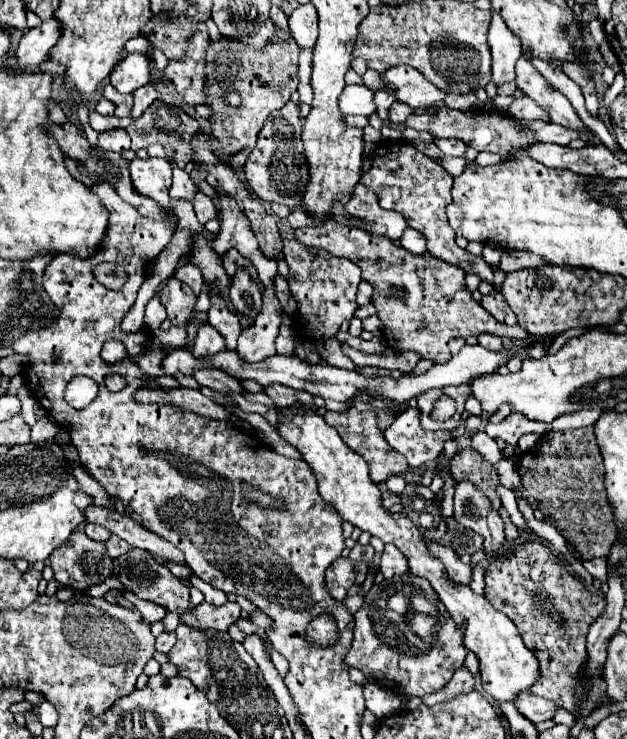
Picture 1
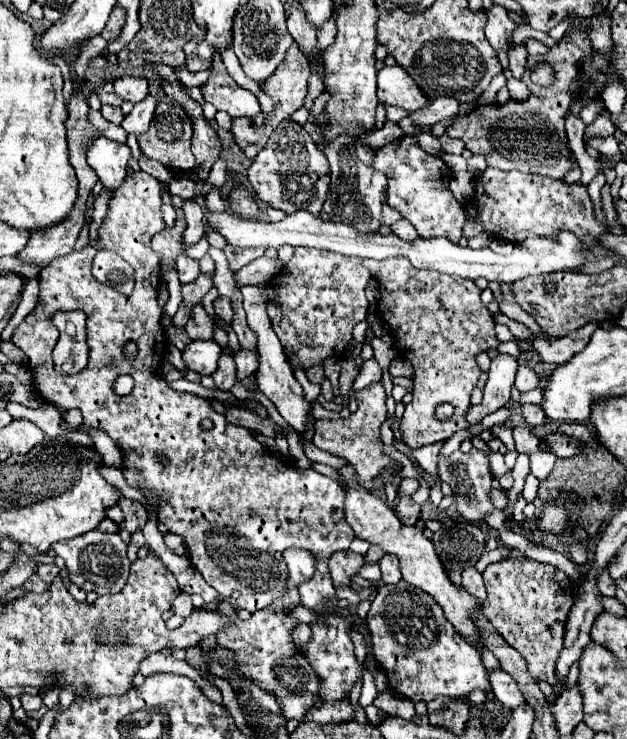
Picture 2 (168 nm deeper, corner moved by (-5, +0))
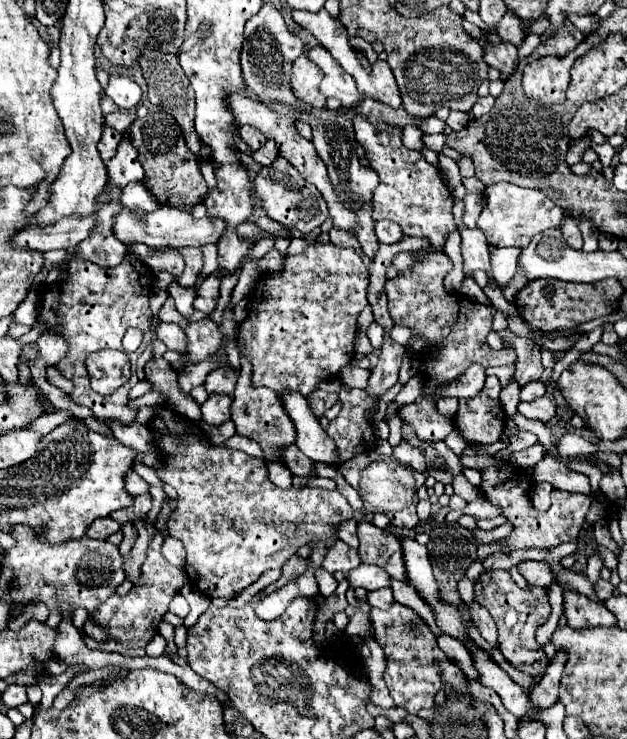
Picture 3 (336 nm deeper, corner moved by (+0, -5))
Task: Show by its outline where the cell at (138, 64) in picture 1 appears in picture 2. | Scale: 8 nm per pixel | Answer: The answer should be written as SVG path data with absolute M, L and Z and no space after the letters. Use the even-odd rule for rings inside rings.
M125 75L125 77L115 79L113 83L115 83L115 93L123 101L139 103L149 93L149 81L145 77L129 77L129 75Z

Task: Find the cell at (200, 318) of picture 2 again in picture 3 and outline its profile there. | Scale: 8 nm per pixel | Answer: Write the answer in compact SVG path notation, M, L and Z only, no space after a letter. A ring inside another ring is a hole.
M210 318L190 322L184 328L188 340L188 358L192 364L214 358L222 346L222 334Z

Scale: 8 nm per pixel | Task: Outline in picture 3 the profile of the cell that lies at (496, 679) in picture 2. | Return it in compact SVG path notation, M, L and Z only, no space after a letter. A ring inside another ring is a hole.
M442 634L442 636L438 636L438 646L442 648L442 652L444 652L464 674L468 674L468 676L474 678L474 680L478 678L478 670L476 670L474 664L472 664L472 656L470 656L468 648L466 648L460 640Z

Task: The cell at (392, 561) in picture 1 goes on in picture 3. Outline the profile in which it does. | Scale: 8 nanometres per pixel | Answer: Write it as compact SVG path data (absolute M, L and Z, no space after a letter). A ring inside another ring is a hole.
M360 564L358 568L346 572L344 578L348 580L350 588L354 588L354 590L362 586L370 592L370 590L390 586L390 576L382 568L376 568L376 566L370 566L370 564Z

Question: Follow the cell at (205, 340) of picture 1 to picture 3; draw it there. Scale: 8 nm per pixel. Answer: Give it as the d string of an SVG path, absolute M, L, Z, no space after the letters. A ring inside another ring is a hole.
M212 394L200 408L202 410L202 420L210 426L224 424L226 420L230 420L230 404L232 404L230 396Z

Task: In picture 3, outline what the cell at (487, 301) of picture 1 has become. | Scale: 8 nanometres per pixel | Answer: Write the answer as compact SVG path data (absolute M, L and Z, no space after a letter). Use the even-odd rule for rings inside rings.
M504 332L504 338L508 338L512 342L512 348L518 354L516 372L514 372L514 378L518 380L518 384L524 386L528 382L540 380L544 368L542 368L542 362L540 362L538 344L534 340L530 340L530 338L520 338L520 336L512 334L512 332Z

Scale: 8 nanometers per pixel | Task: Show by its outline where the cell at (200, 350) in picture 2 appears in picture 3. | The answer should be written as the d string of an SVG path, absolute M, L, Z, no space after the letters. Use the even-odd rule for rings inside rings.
M152 318L152 324L156 326L156 328L154 328L156 338L158 338L160 342L164 342L166 348L178 350L180 354L186 352L186 336L184 336L184 332L182 332L180 326L168 324L168 322L160 322L160 320L156 322L156 318Z

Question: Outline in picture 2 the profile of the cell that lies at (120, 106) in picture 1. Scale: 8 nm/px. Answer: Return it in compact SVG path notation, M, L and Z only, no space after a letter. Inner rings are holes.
M107 81L105 85L101 85L97 89L97 97L101 99L101 103L107 103L107 105L113 105L113 107L121 107L123 105L123 99L119 99L113 91L113 83Z

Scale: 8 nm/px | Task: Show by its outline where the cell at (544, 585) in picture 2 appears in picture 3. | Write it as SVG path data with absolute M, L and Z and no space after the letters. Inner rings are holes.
M488 570L488 572L482 572L482 576L474 582L474 596L476 596L476 602L484 606L496 622L498 644L500 644L500 652L504 654L504 658L514 668L526 674L532 674L532 676L544 674L548 660L546 660L544 648L536 642L534 634L536 634L536 628L542 626L550 616L550 604L548 604L546 590L538 586L530 586L530 590L522 590L512 580L510 572Z

